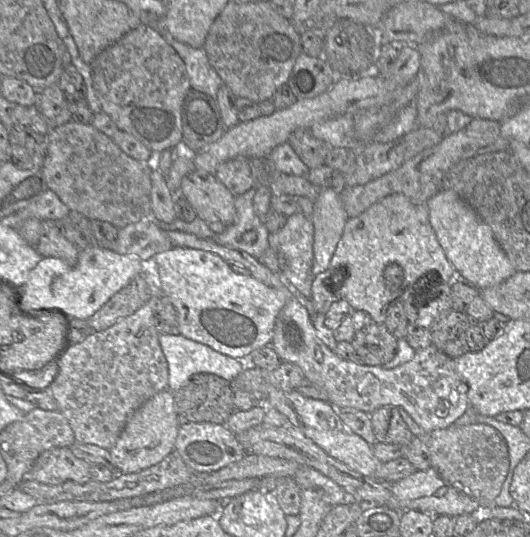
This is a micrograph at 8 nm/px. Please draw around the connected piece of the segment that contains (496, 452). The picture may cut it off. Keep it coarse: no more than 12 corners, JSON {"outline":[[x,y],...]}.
{"outline":[[483,424],[422,435],[430,467],[494,505],[509,469],[506,441]]}

